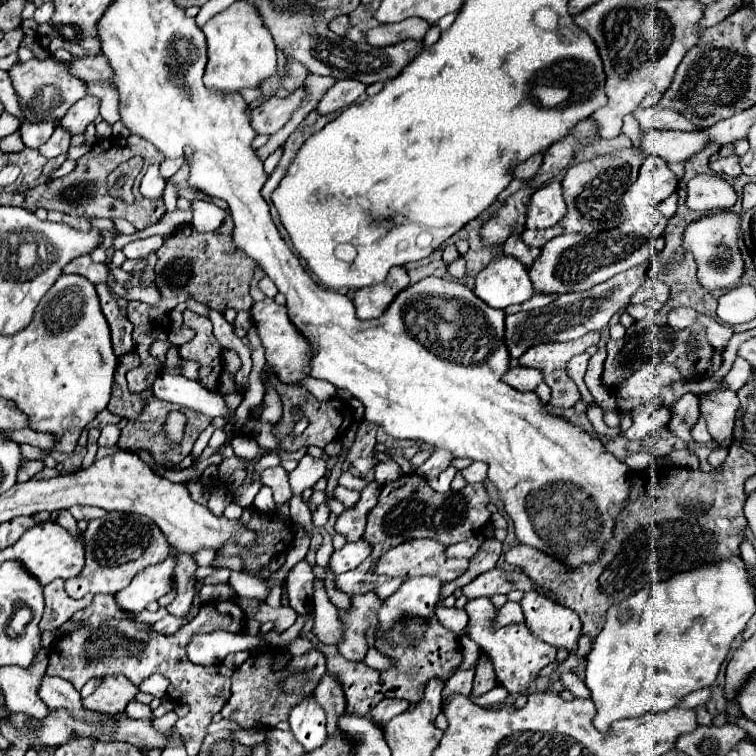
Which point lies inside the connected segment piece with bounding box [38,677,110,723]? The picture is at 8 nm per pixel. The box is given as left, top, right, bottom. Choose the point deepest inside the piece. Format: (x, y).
(56, 692)

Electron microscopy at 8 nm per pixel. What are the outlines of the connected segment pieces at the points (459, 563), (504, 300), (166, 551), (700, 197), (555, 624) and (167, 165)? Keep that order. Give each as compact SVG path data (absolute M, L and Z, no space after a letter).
M412 539L388 549L386 555L382 555L380 561L376 563L376 573L388 575L388 577L404 577L404 579L418 577L418 575L432 575L448 583L460 577L466 571L466 567L468 567L468 559L446 557L446 547L442 543L436 543L434 539Z
M498 257L476 277L476 297L496 309L506 309L514 303L524 303L534 295L528 271L512 257Z
M106 513L100 519L92 519L84 531L84 567L76 579L68 579L64 589L72 599L82 599L86 593L118 593L128 587L132 577L148 565L156 565L170 555L170 545L164 533L152 523L152 519L128 513Z
M698 175L688 181L686 205L694 211L730 209L736 203L737 195L729 183L714 175Z
M536 591L524 593L520 599L524 623L526 627L544 643L556 649L568 649L568 653L576 651L576 639L582 631L580 617L574 615L572 609L538 595Z
M164 159L164 169L160 169L160 175L168 181L182 165L184 165L184 159Z

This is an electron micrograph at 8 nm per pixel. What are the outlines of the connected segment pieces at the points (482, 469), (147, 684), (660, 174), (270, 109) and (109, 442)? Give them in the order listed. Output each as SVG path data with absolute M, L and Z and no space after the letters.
M474 461L470 467L466 467L466 469L462 471L462 475L464 475L464 479L466 479L468 483L482 483L482 481L486 479L486 471L488 471L488 465L486 465L486 463Z
M154 674L152 677L148 677L138 689L156 698L162 698L167 694L168 685L169 681L167 678L160 674Z
M646 155L644 163L640 167L640 183L644 185L644 189L648 191L652 201L658 205L668 195L674 193L676 175L668 169L664 159L654 157L654 155Z
M300 87L286 99L276 97L276 99L270 99L268 103L260 105L258 109L254 109L252 127L256 129L256 133L258 135L274 135L290 119L292 111L300 105L302 97L304 97L304 89Z
M106 425L106 427L102 429L102 435L100 435L100 439L98 439L98 445L102 445L102 447L112 447L112 445L118 443L118 439L120 439L120 429L118 429L116 425Z

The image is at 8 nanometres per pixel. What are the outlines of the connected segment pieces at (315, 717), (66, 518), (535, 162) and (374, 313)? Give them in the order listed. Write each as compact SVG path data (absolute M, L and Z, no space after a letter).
M308 695L302 703L292 707L288 721L294 737L302 743L306 751L314 751L326 743L326 715L322 707L314 701L314 695Z
M62 509L58 515L57 523L69 531L73 536L80 535L77 520L66 509Z
M540 153L540 155L532 155L532 159L526 159L524 163L520 163L520 165L516 167L514 177L516 177L516 179L522 179L522 181L532 179L532 177L536 175L540 163L542 163L542 153Z
M392 267L384 283L374 285L374 287L364 287L354 293L352 301L356 305L356 317L378 319L388 309L388 303L392 303L392 299L396 299L396 295L404 291L404 287L408 285L410 285L410 279L408 279L406 269Z

